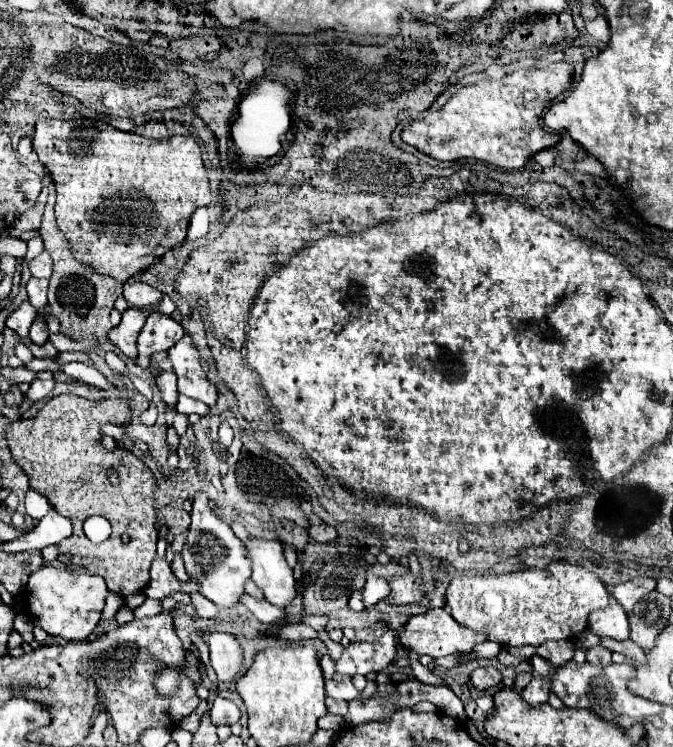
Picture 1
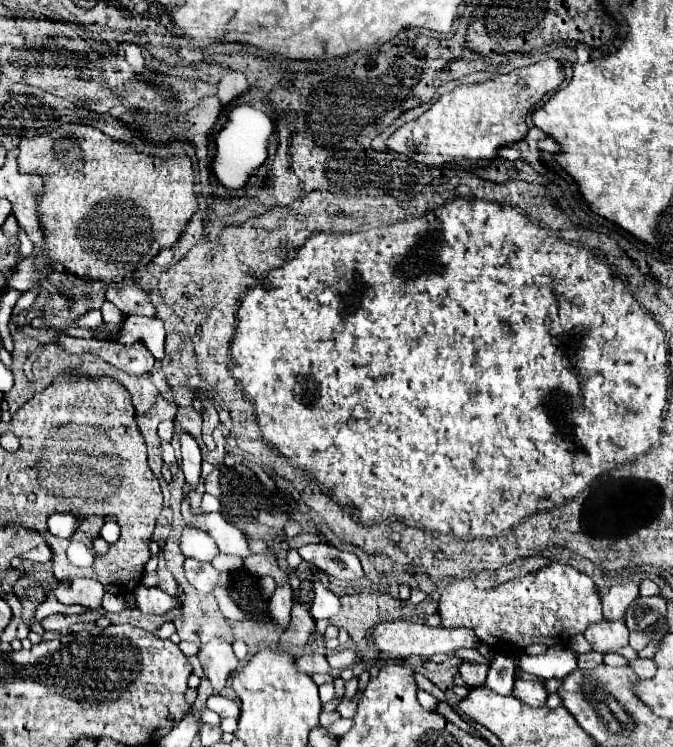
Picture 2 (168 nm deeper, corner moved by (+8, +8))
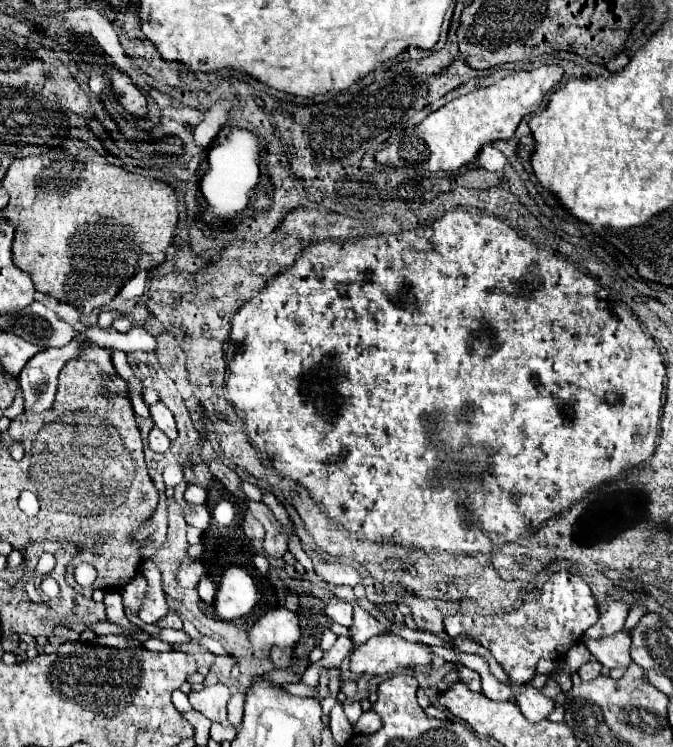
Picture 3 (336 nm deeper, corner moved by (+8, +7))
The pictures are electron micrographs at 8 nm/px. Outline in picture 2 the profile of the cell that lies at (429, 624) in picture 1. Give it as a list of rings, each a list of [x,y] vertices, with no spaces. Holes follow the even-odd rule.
[[[402,617],[396,621],[384,621],[380,623],[374,633],[374,643],[380,653],[392,657],[392,659],[406,659],[410,655],[420,655],[420,657],[432,657],[436,653],[454,653],[460,647],[476,647],[478,639],[472,629],[468,627],[458,627],[458,629],[446,629],[446,627],[430,627],[414,617]]]

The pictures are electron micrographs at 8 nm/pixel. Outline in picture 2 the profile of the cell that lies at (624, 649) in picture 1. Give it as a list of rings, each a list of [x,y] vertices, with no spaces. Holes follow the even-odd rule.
[[[636,657],[634,661],[628,661],[628,665],[634,669],[638,677],[652,677],[654,675],[654,663],[652,659],[640,659]]]

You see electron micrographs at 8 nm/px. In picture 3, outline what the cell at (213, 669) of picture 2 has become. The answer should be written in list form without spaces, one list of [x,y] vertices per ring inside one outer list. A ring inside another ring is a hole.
[[[214,684],[208,686],[202,692],[190,692],[188,700],[190,706],[194,710],[198,710],[200,714],[204,714],[208,720],[218,722],[222,726],[230,726],[228,718],[226,718],[226,702],[230,698],[230,692],[224,684]]]

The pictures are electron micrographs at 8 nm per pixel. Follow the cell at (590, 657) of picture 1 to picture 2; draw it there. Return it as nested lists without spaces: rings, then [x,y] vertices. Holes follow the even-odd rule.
[[[590,651],[590,653],[582,653],[578,655],[578,667],[580,669],[594,669],[602,663],[602,653],[600,651]]]

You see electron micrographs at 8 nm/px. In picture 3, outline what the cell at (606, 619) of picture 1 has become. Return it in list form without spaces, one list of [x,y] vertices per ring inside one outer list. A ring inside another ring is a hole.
[[[618,632],[616,636],[608,636],[608,640],[592,640],[592,644],[586,644],[586,648],[608,670],[618,666],[630,666],[632,662],[628,632]]]

